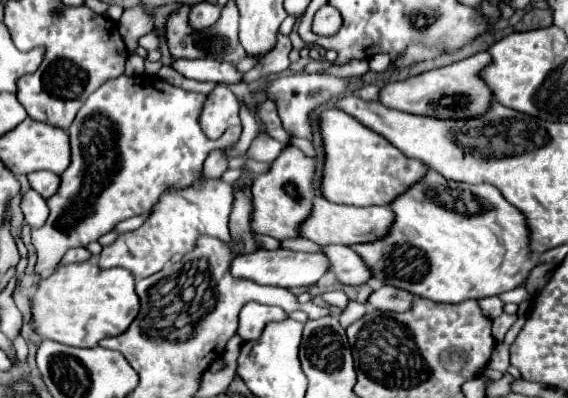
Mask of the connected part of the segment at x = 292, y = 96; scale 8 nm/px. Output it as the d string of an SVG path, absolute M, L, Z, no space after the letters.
M294 73L288 77L278 77L268 83L266 97L276 101L280 119L284 123L284 129L292 133L294 137L304 137L312 141L312 127L310 127L310 113L320 107L320 103L326 103L326 97L342 97L350 85L350 79L332 77L326 73Z

